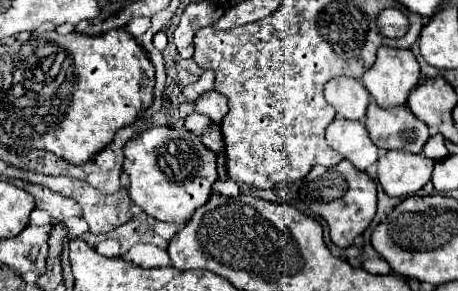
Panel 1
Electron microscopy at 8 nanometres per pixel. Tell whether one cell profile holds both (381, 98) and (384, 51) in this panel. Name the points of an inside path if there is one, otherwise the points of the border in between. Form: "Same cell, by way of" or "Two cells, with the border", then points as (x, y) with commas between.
Same cell, by way of (379, 75)

